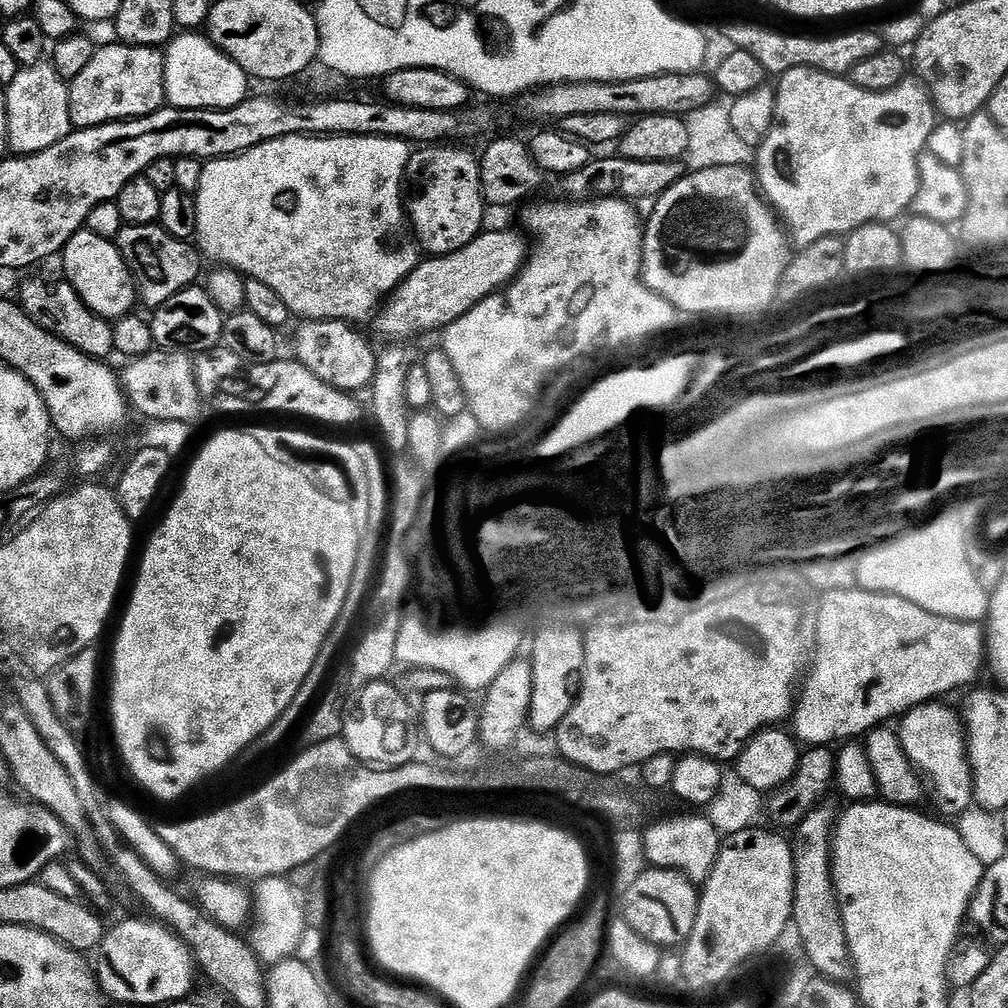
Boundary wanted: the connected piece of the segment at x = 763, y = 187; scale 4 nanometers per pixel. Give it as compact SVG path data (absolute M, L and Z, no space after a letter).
M791 68L783 73L779 80L780 84L775 85L776 121L755 153L754 174L760 179L760 190L764 199L775 209L781 221L792 220L792 224L796 224L796 236L800 236L800 240L816 240L816 236L825 234L840 238L840 235L843 237L845 234L851 234L856 228L867 224L892 222L895 216L900 216L908 207L913 207L920 189L919 158L926 152L928 140L938 125L938 105L931 91L919 79L916 81L905 78L900 85L888 92L867 92L853 84L851 79L831 76L830 73L820 72L816 68Z

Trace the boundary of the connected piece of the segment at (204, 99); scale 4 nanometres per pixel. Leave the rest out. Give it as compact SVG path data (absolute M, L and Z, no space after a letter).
M177 35L167 45L164 52L164 94L171 107L185 108L188 112L221 112L249 99L248 83L250 83L250 77L242 70L242 66L238 66L238 62L234 62L222 49L217 48L211 42L188 44L188 40L184 36L187 35Z

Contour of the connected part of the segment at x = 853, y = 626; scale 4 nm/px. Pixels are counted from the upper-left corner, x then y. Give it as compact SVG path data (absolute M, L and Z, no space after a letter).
M860 588L832 595L824 604L824 617L814 622L816 659L790 716L791 731L801 745L832 746L835 740L848 742L881 727L891 716L903 717L919 704L935 701L940 688L940 660L948 660L952 666L968 664L966 672L974 680L980 676L980 667L985 667L986 632L981 625L979 628L948 614L942 617L930 614L924 606L906 596L871 590L865 593L861 600Z

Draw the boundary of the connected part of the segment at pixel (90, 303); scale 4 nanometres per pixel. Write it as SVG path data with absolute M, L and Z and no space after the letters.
M81 230L64 246L62 259L63 279L71 284L84 305L95 316L102 316L109 322L115 322L135 309L132 307L138 304L138 289L132 270L124 260L124 253L111 239L100 237L89 230Z

